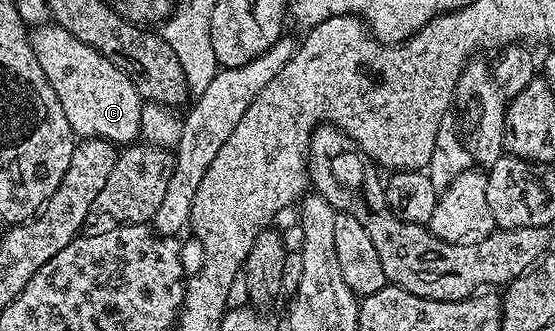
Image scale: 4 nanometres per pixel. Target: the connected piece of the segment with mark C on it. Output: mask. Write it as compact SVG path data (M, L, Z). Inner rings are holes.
M56 23L36 26L31 40L43 75L47 75L59 103L63 103L63 115L67 115L67 123L71 123L74 138L111 141L124 147L141 137L141 96L135 83L115 67L110 57L99 55L95 47L83 43L83 39L75 39L71 31Z

